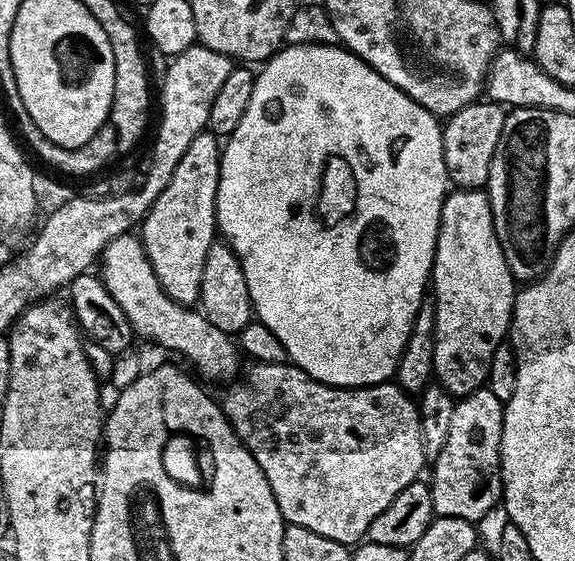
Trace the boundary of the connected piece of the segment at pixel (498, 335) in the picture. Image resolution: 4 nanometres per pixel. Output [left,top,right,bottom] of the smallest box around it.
[430,188,518,399]

